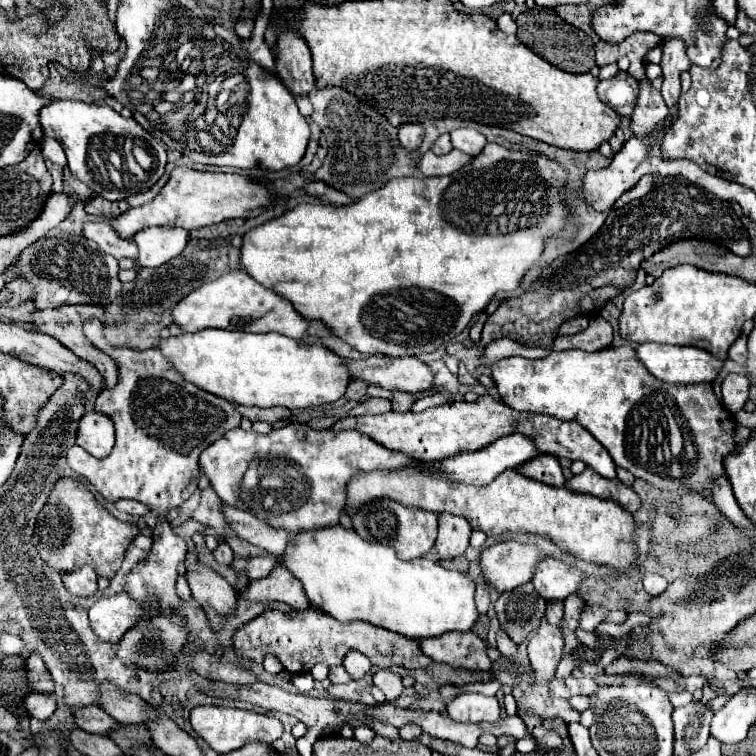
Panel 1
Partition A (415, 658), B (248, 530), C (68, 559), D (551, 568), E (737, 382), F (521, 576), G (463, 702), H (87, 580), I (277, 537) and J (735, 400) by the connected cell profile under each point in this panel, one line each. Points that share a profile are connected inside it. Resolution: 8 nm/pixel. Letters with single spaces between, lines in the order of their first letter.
A
B I
C
D
E J
F
G
H

